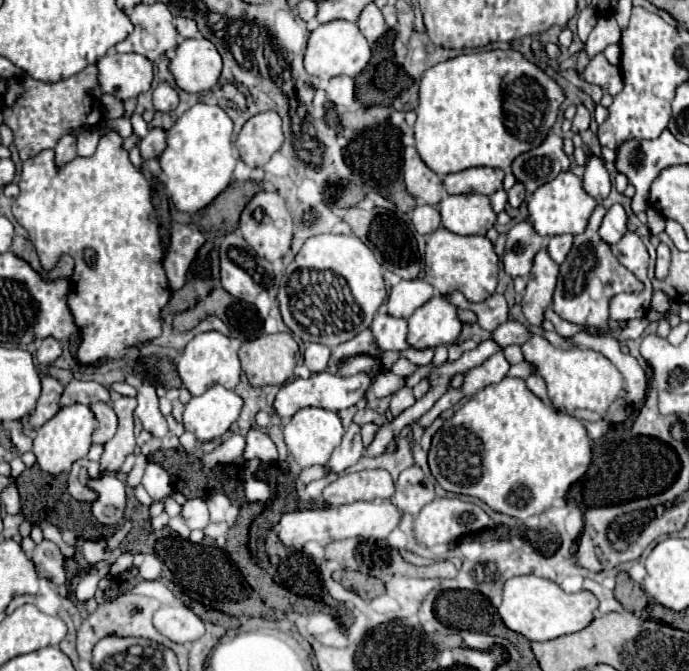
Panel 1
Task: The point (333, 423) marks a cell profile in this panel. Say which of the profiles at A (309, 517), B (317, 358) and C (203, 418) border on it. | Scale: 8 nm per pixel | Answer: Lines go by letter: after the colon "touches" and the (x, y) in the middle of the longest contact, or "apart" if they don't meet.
A: apart
B: apart
C: apart

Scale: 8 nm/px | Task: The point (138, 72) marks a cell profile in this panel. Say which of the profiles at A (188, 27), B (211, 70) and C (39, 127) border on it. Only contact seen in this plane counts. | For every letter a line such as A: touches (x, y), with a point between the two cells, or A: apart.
A: apart
B: apart
C: touches (97, 76)

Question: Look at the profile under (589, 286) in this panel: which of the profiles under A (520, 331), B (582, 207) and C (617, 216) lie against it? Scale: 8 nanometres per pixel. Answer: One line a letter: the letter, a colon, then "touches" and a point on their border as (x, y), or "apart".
A: apart
B: touches (578, 234)
C: touches (599, 233)

